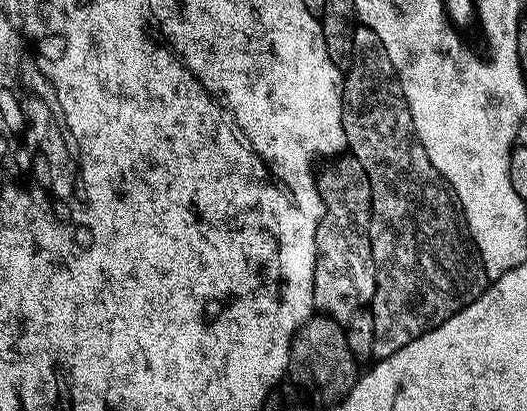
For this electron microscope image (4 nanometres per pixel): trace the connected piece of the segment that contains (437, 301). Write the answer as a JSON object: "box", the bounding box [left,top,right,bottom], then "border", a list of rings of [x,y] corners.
{"box":[342,25,488,359],"border":[[[366,25],[354,29],[354,61],[345,70],[342,82],[342,122],[349,156],[364,167],[370,184],[370,242],[376,263],[376,291],[368,306],[375,324],[373,356],[381,359],[396,355],[400,347],[408,347],[412,339],[440,327],[468,303],[475,301],[488,287],[482,258],[472,244],[456,198],[440,171],[432,167],[424,147],[414,134],[414,124],[398,82],[392,59],[384,51],[384,43]]]}

